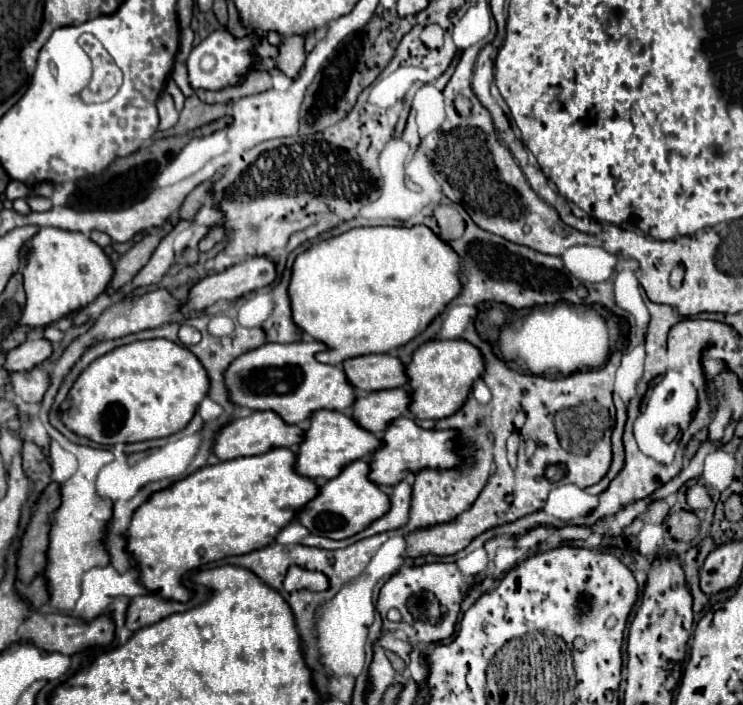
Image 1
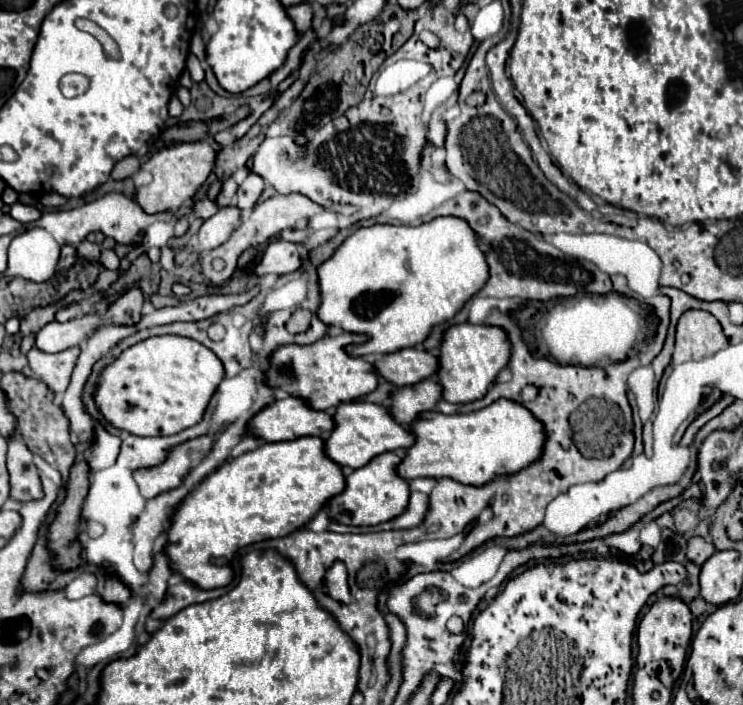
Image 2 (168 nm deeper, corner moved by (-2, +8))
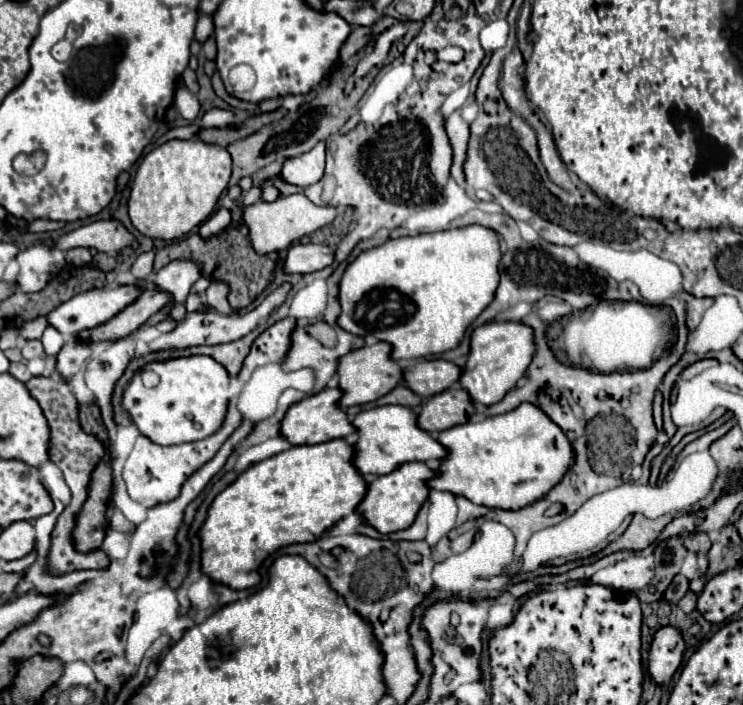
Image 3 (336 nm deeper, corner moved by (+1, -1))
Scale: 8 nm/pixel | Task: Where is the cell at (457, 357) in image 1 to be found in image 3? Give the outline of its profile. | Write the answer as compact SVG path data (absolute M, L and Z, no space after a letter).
M515 321L505 323L485 323L471 333L467 363L461 367L459 383L469 393L473 403L493 405L503 399L503 395L515 387L515 383L525 375L531 363L535 345L531 327Z

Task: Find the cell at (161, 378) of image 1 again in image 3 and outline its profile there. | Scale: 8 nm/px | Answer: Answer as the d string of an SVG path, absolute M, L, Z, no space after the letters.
M191 355L167 361L151 361L143 369L155 371L161 379L159 385L145 387L139 379L139 373L135 373L125 385L121 401L141 435L157 445L177 445L205 439L219 429L229 397L229 375L221 363L207 355Z

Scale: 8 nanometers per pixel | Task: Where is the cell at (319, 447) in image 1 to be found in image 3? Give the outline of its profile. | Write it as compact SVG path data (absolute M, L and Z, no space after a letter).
M383 405L367 409L361 411L351 423L357 429L353 465L361 475L385 475L387 471L399 467L399 463L443 459L443 447L439 447L439 443L435 443L435 437L427 435L427 431L419 431L419 427L415 427L415 413L409 407Z

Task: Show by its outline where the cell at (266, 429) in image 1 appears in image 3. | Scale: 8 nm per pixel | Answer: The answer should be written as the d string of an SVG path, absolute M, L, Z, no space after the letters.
M323 389L321 393L309 395L293 403L281 421L281 437L285 437L291 445L317 445L351 435L355 429L351 427L351 421L347 419L345 411L337 405L339 397L341 397L339 389Z

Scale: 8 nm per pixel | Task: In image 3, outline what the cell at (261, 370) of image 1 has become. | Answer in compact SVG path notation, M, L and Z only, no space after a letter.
M375 343L375 345L365 345L359 349L349 351L347 355L339 357L337 363L337 377L339 377L339 407L351 407L351 405L363 405L371 403L383 395L387 395L397 383L401 383L401 369L397 363L389 359L391 345L387 343Z

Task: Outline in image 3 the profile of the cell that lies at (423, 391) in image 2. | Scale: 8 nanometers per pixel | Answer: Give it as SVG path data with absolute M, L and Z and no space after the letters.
M455 383L451 389L445 389L419 405L417 425L427 433L437 435L447 427L465 423L473 413L475 407L471 399L467 399L467 391Z

